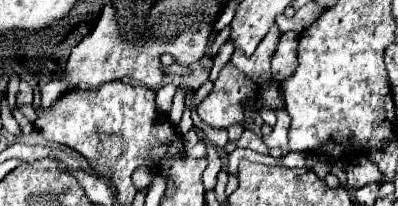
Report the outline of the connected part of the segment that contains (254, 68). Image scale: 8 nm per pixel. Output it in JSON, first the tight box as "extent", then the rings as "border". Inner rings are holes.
{"extent":[232,25,282,83],"border":[[[274,25],[268,35],[262,39],[262,43],[258,45],[258,49],[254,51],[254,55],[248,59],[242,51],[236,51],[232,55],[232,63],[254,83],[264,83],[270,79],[270,59],[276,53],[276,45],[280,39],[282,31],[278,29],[278,25]]]}

